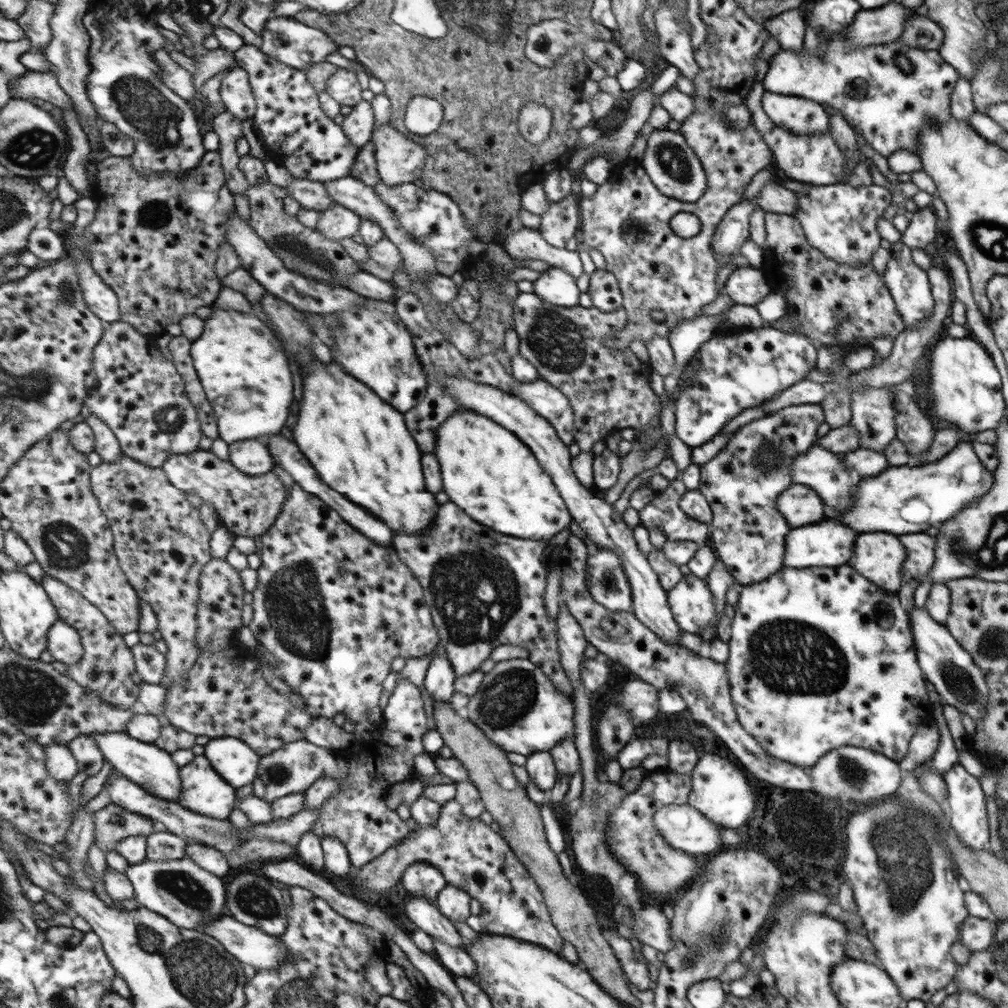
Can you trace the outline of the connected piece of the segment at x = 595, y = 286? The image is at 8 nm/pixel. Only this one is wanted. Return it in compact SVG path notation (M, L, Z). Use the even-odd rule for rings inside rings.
M596 269L590 275L587 292L591 296L592 305L602 312L612 312L623 306L618 279L606 269Z

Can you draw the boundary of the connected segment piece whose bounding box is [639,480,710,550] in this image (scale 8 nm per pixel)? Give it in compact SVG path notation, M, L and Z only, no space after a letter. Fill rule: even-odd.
M682 480L670 481L664 491L657 492L652 502L639 511L640 525L650 533L655 550L666 542L687 540L702 544L708 538L708 525L689 518L679 507L686 492Z

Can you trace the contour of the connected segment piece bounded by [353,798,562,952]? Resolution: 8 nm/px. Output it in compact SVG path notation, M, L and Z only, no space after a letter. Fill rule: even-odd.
M452 799L441 805L436 823L421 827L416 825L402 843L386 850L372 862L353 873L355 891L374 891L384 894L401 882L404 871L416 862L427 861L436 865L447 877L447 884L471 893L471 897L482 905L480 914L484 933L508 936L560 952L562 938L551 919L546 898L527 865L514 856L511 846L502 835L490 830L480 819L470 819L462 813L462 805Z

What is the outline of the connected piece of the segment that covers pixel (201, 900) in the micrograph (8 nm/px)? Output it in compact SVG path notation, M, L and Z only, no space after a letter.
M186 856L180 860L164 860L156 861L147 859L143 863L130 865L127 875L134 883L134 888L138 892L137 902L142 907L148 907L160 914L167 916L172 922L180 926L182 929L199 930L204 923L214 921L222 915L230 914L230 906L228 906L228 884L223 884L222 877L206 870L196 860Z

